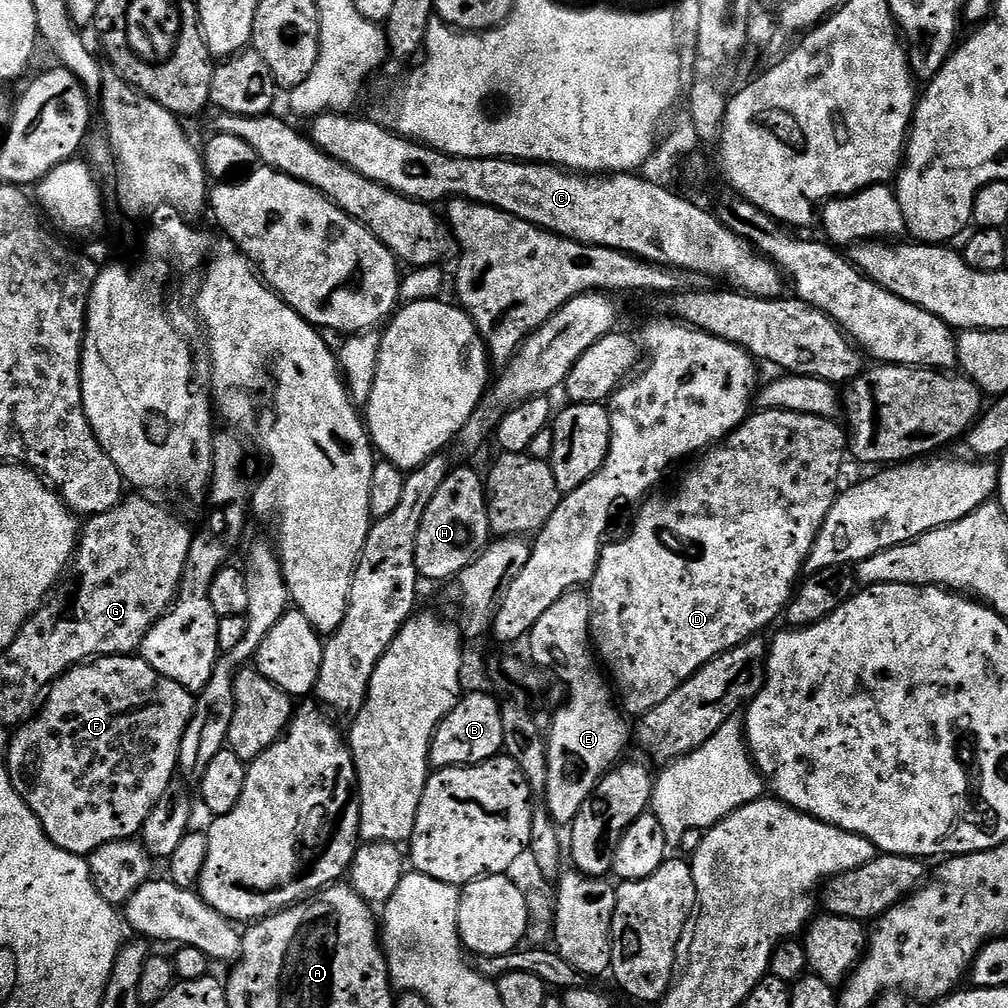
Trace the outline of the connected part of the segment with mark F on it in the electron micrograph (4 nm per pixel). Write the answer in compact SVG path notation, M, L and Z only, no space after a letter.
M139 655L97 656L83 664L77 664L55 680L36 715L27 724L20 725L11 733L7 754L8 773L14 782L14 790L18 790L26 806L30 806L32 813L39 818L44 833L62 850L73 852L75 856L87 857L89 852L98 850L98 846L106 846L115 840L133 839L143 829L150 810L154 810L162 794L166 794L166 786L174 782L180 762L182 734L186 734L186 726L195 708L193 693L187 692L178 682L158 674L158 670L150 667Z

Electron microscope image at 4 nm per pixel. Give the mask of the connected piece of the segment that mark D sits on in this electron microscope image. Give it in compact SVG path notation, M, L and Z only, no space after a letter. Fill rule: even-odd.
M782 410L753 411L723 442L705 451L697 459L701 460L697 462L696 469L677 486L673 496L653 495L643 501L644 509L641 510L632 533L625 540L616 540L613 544L612 541L605 543L600 551L600 561L594 578L586 588L590 606L588 631L595 655L606 669L618 693L619 703L629 717L644 717L647 712L654 710L654 706L666 702L666 698L670 698L670 694L674 694L674 690L678 690L678 686L682 686L682 682L686 682L706 662L710 662L715 656L721 656L723 652L737 648L739 644L754 636L761 635L765 631L763 628L770 627L779 616L781 619L785 615L788 602L804 572L804 563L814 546L814 538L818 538L818 530L822 530L822 522L826 522L826 514L830 514L830 506L834 506L838 495L836 483L840 480L840 467L844 464L844 456L846 460L846 432L838 425L836 420L818 418L814 414L794 414ZM659 528L664 532L673 532L678 539L685 540L688 544L696 544L696 556L683 556L682 553L675 552L670 545L664 544Z

